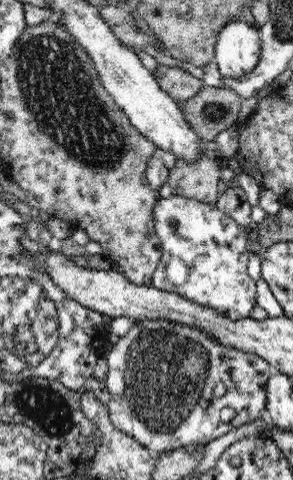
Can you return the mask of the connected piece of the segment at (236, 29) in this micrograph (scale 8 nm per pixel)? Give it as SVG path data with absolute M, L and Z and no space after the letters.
M237 19L229 23L217 37L214 59L224 79L247 77L259 63L261 44L257 27Z

